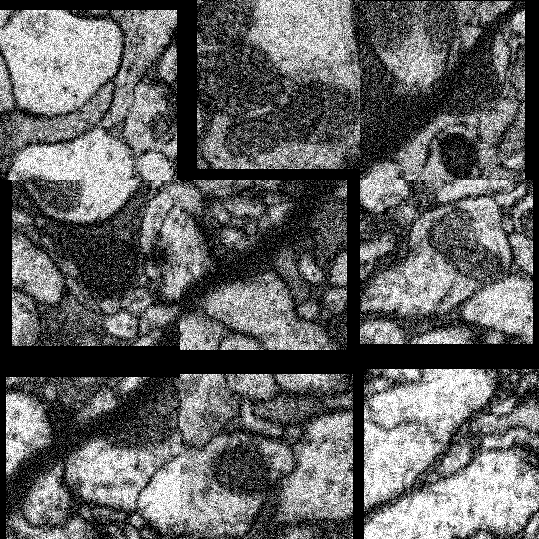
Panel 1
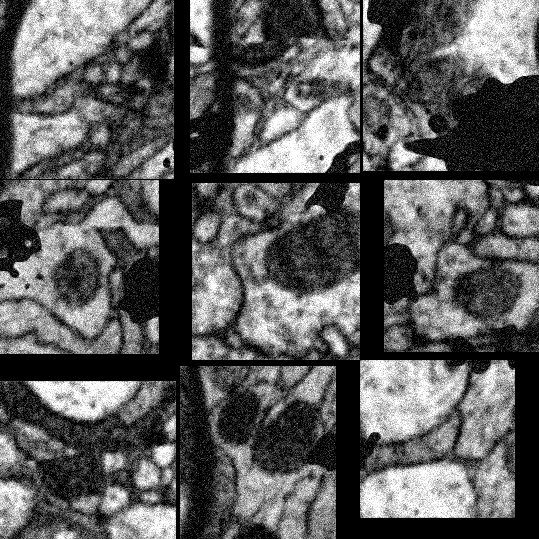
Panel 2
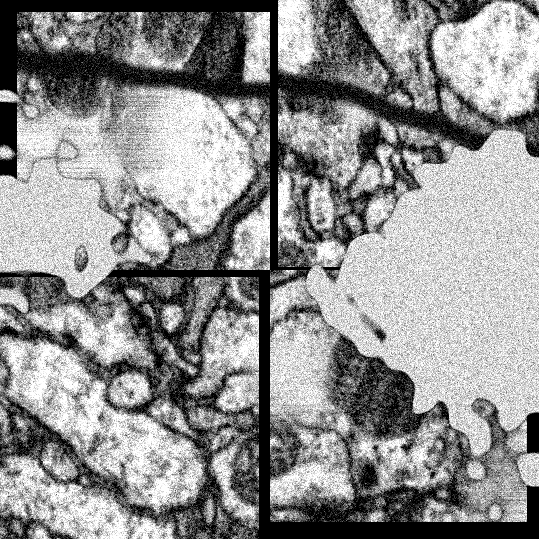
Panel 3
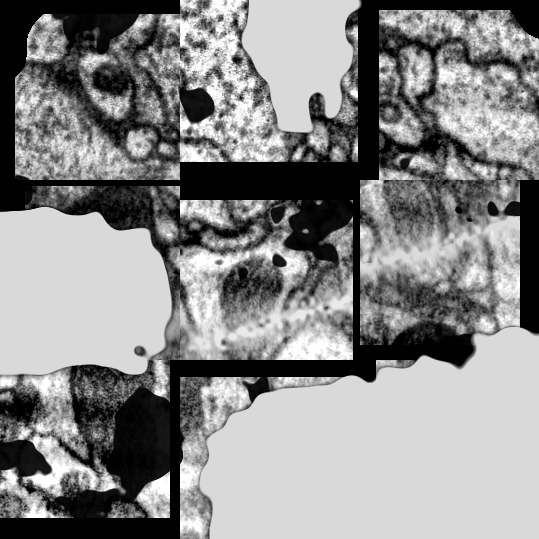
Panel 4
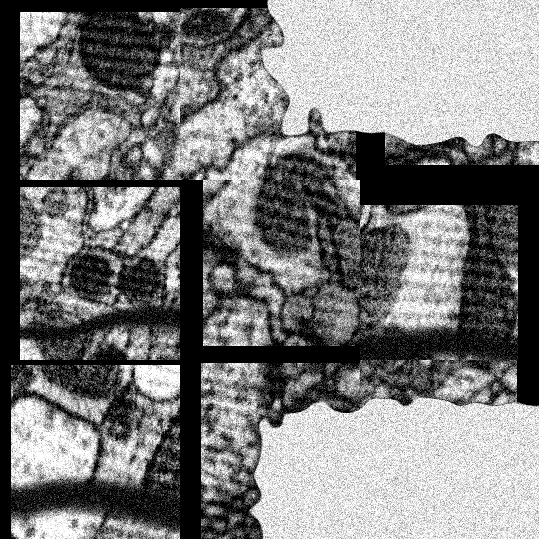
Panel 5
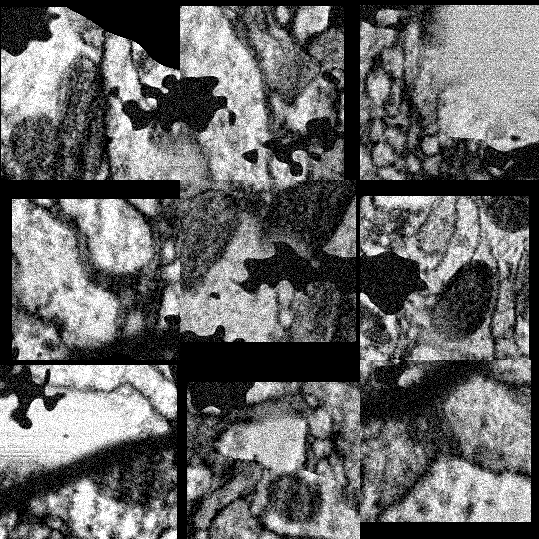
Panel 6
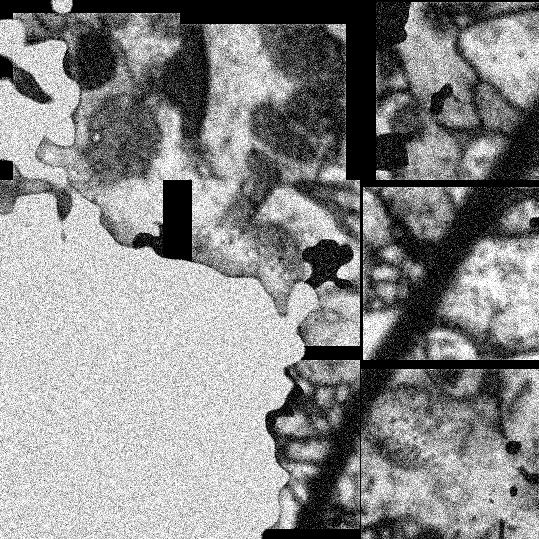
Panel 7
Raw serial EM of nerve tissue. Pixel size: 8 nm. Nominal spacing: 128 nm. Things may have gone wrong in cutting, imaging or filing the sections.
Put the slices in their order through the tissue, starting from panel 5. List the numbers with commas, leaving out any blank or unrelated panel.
5, 4, 7, 2, 6, 3, 1

